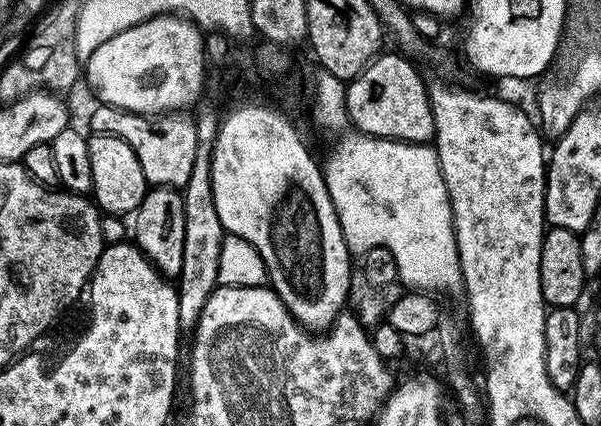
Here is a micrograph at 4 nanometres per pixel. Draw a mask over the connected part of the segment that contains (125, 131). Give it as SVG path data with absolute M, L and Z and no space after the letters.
M105 104L95 105L90 114L90 130L96 134L111 134L120 136L136 152L140 160L140 168L144 168L144 176L151 187L168 186L171 188L185 188L188 176L192 176L192 164L196 164L196 124L193 117L186 112L167 112L165 114L137 114L131 110L121 110L115 106Z

